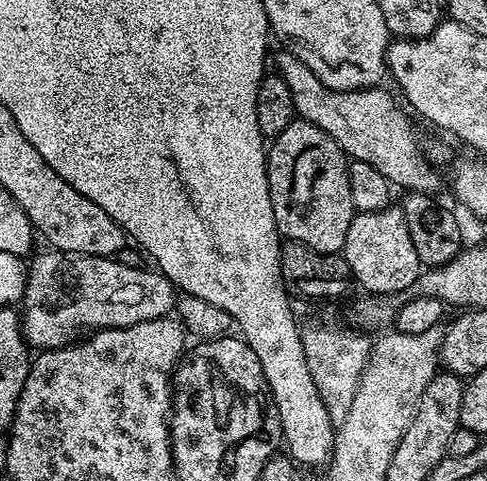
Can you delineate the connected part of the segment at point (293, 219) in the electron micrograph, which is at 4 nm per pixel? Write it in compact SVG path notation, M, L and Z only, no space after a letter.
M292 120L282 134L274 137L266 152L266 185L270 190L275 231L281 237L297 240L319 252L343 253L346 230L350 230L350 222L357 213L354 202L350 202L349 163L349 157L330 134L306 120Z

